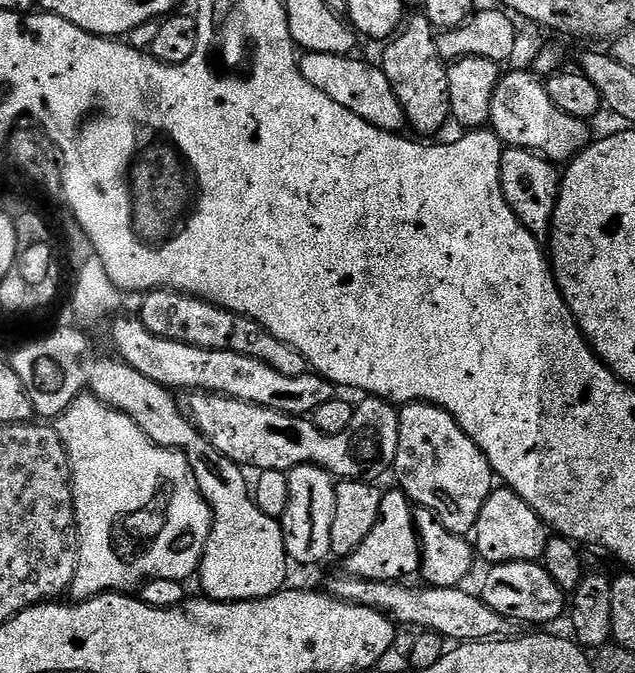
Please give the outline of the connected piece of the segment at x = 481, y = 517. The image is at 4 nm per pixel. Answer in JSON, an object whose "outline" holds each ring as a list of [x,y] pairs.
{"outline":[[[500,486],[486,498],[476,519],[474,552],[488,566],[506,562],[540,562],[543,561],[549,535],[550,529],[539,514],[530,510],[528,503],[518,498],[511,488]]]}

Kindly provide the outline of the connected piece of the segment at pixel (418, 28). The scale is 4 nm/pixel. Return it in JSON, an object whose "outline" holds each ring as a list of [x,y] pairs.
{"outline":[[[423,14],[409,15],[401,23],[395,36],[383,45],[384,57],[378,60],[379,67],[384,69],[386,78],[392,87],[394,98],[404,111],[407,127],[421,132],[421,137],[428,138],[444,123],[449,123],[450,94],[448,93],[448,69],[445,60],[438,54],[436,32]]]}

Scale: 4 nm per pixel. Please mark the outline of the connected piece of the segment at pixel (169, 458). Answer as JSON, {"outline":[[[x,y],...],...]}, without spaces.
{"outline":[[[91,394],[77,396],[63,416],[55,421],[54,427],[59,432],[66,454],[70,458],[72,467],[72,501],[76,504],[76,526],[80,529],[80,549],[78,550],[78,566],[74,574],[74,582],[70,589],[73,601],[88,600],[91,596],[100,596],[103,592],[131,593],[139,589],[145,580],[154,578],[170,578],[181,582],[197,575],[200,560],[204,557],[204,547],[208,541],[208,535],[212,529],[212,511],[205,502],[204,495],[196,489],[196,479],[186,462],[183,452],[174,448],[163,448],[158,446],[147,434],[135,424],[126,414],[122,414],[116,408],[110,408],[96,399]]]}

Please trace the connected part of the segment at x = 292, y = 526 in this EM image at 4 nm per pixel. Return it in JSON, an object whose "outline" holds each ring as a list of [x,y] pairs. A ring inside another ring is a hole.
{"outline":[[[303,464],[287,473],[290,502],[282,517],[284,545],[289,561],[300,564],[320,564],[329,559],[330,529],[334,523],[334,494],[337,481],[326,470],[313,464]]]}

